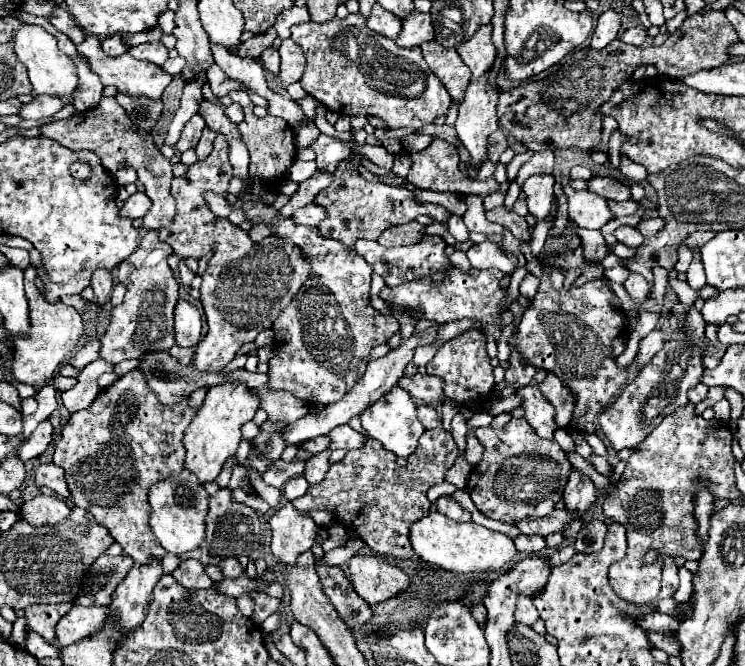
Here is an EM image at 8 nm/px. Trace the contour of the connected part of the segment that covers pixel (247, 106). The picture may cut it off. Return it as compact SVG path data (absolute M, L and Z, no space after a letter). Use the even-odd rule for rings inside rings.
M244 89L230 91L228 97L240 103L244 109L244 121L238 123L238 133L250 151L250 175L260 177L266 185L280 185L284 181L282 177L288 175L290 167L296 161L296 143L294 143L292 127L280 117L256 117L252 111L254 103L250 101Z

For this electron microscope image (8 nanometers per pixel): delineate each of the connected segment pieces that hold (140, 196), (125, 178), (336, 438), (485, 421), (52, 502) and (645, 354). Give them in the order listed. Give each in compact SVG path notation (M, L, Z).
M136 191L136 193L124 203L124 207L120 209L120 213L122 213L124 217L130 217L130 219L140 219L140 217L144 217L144 215L150 211L150 207L152 207L150 197L148 197L146 193L142 193L142 191Z
M124 167L116 173L116 181L118 185L128 185L128 183L136 183L136 169L134 167Z
M340 425L336 427L334 431L328 433L330 439L332 439L332 445L330 449L360 449L364 447L368 435L360 433L360 431L354 431L350 425Z
M485 411L475 414L472 418L467 420L468 432L471 429L478 427L486 427L492 422L493 417Z
M38 495L20 507L20 519L24 519L32 527L54 527L68 519L68 513L70 509L64 501L48 495Z
M652 331L648 333L642 341L640 341L640 351L636 355L636 363L638 367L644 367L644 363L648 363L648 359L652 359L652 355L656 355L656 351L660 351L664 343L664 333L662 331Z

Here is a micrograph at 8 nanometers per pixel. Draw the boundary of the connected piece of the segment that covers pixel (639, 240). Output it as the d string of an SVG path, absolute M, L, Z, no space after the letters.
M618 227L614 231L616 239L628 247L640 247L644 243L644 235L636 227Z

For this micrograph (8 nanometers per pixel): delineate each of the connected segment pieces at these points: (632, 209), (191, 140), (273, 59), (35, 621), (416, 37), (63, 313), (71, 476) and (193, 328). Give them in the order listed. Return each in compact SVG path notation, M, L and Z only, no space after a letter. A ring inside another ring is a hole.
M610 201L610 207L612 207L612 211L616 211L616 217L620 217L620 215L634 215L638 211L640 203L636 203L636 201L624 201L624 203Z
M194 115L194 117L186 123L186 127L182 129L182 135L180 135L178 143L174 145L174 149L176 149L178 153L184 153L184 151L188 151L188 149L194 149L196 143L198 143L198 139L200 139L200 135L202 135L202 129L204 129L204 119L202 119L200 115Z
M266 47L264 51L262 51L262 59L264 59L264 63L266 63L266 67L272 71L272 73L278 73L278 69L280 69L280 55L278 55L278 49L276 47Z
M36 605L36 607L26 607L26 619L28 619L28 627L30 631L38 633L44 637L46 643L56 643L56 625L60 621L62 615L66 615L70 611L72 605L64 605L64 607L44 607L44 605Z
M414 11L408 15L408 19L402 21L402 31L396 39L396 45L400 47L420 47L426 41L434 39L434 27L428 13Z
M26 283L26 295L30 301L30 319L32 319L32 331L28 339L16 341L14 351L14 377L20 383L32 385L36 391L40 391L44 385L48 385L50 379L56 377L56 371L62 363L68 361L72 351L78 345L78 339L84 333L82 317L76 313L74 307L64 303L48 303L36 283Z
M134 369L116 379L110 387L102 389L88 409L70 415L54 451L54 463L66 471L66 483L74 505L92 513L96 523L104 525L116 539L116 543L122 545L124 553L128 553L138 565L150 563L154 559L162 561L162 557L166 555L160 543L156 543L156 537L152 535L152 529L148 525L152 513L152 507L148 503L148 491L158 481L164 481L166 477L182 471L182 435L192 417L198 413L198 409L188 405L188 397L172 405L162 405L156 393L148 387L146 379L148 377L144 371Z
M180 299L176 305L176 317L174 317L174 329L176 329L176 345L190 347L200 341L200 311L190 303Z

